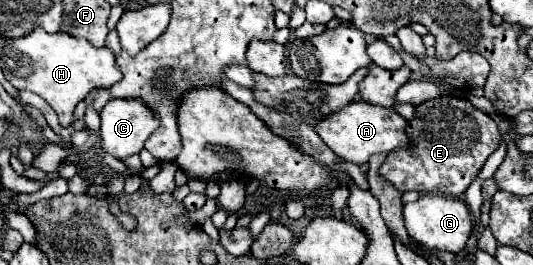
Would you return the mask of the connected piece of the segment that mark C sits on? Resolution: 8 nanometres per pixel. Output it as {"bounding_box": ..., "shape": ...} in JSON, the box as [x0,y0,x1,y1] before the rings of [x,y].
{"bounding_box":[100,98,160,158],"shape":[[[114,98],[102,108],[100,118],[102,118],[102,126],[100,126],[102,148],[110,152],[114,158],[126,158],[132,154],[140,154],[140,150],[144,148],[144,142],[160,124],[154,112],[140,98]]]}

